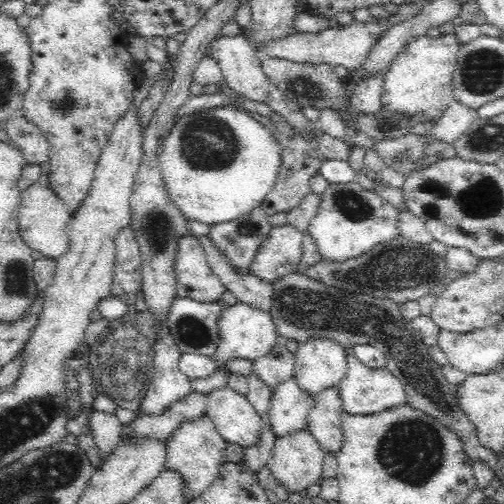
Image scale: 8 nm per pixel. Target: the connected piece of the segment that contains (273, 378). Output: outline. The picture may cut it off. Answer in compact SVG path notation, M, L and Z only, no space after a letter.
M276 344L268 354L253 360L253 371L274 389L288 376L293 376L295 362L295 353L288 350L287 345Z

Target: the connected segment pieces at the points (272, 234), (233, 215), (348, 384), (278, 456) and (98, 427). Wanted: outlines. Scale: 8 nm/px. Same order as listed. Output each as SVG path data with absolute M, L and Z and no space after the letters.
M288 222L283 226L271 227L258 246L255 258L248 264L249 272L270 284L276 278L296 273L301 261L303 235Z
M234 106L180 116L166 134L160 157L169 197L185 217L208 225L230 222L260 209L282 164L281 146L274 134Z
M352 349L347 350L347 373L341 378L341 399L343 410L353 415L373 415L390 409L398 409L407 403L402 383L390 371L390 367L371 369L364 366Z
M302 428L277 436L272 458L266 466L272 470L277 481L292 494L308 489L322 477L325 456L326 451L322 449L318 439L307 428Z
M93 410L90 425L104 461L120 445L120 432L123 424L120 423L116 415Z

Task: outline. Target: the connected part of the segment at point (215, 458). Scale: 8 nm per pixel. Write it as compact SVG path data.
M206 413L196 418L183 419L166 442L166 467L182 472L190 486L190 495L196 499L218 477L220 466L226 461L227 444Z

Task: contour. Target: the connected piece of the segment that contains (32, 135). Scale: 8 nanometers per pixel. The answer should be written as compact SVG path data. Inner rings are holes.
M16 114L7 122L7 135L21 147L27 163L40 165L49 161L49 142L40 129L22 115Z

